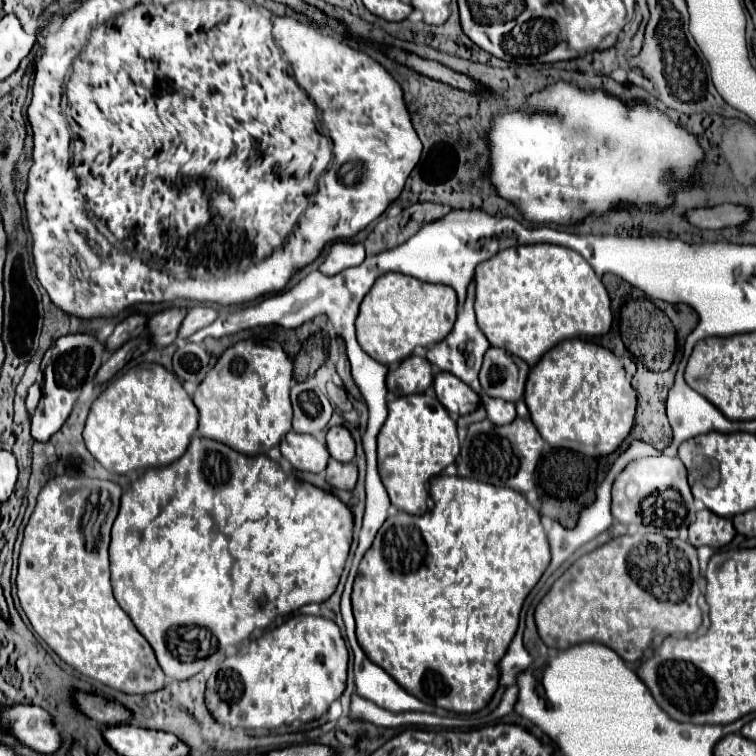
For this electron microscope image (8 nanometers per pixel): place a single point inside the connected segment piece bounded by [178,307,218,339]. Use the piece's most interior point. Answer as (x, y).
(197, 317)

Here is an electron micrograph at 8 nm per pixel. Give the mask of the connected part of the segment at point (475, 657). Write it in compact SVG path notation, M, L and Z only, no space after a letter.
M438 475L430 481L430 495L434 499L432 511L426 511L424 515L410 515L410 513L400 511L398 515L388 517L384 525L380 527L372 547L366 551L364 559L360 561L360 569L354 579L354 591L352 591L356 635L368 659L372 659L372 663L382 667L384 671L388 671L388 675L392 675L408 693L412 693L420 701L436 705L436 707L440 705L442 709L456 711L456 713L474 713L474 711L484 709L498 689L498 681L500 681L498 661L504 657L518 629L520 609L522 609L526 595L534 589L534 585L540 581L542 573L550 565L550 545L544 533L544 527L540 523L540 513L518 491L512 491L506 487L494 487L494 485L480 483L468 477Z

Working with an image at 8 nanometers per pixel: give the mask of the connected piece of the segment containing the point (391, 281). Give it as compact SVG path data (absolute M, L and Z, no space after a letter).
M402 273L382 275L364 297L356 319L360 347L376 361L394 367L404 357L410 357L416 347L432 347L440 343L454 327L458 315L456 291L448 285L422 283Z

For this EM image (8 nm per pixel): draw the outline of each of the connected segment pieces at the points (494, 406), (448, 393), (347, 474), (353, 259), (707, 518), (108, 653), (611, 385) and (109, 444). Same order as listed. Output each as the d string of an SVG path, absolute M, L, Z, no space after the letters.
M484 395L484 407L486 407L488 419L494 425L508 425L516 419L516 405L508 403L504 399L492 399L492 397Z
M438 373L434 379L434 389L440 403L456 415L468 415L482 403L482 397L476 391L470 391L470 387L452 373Z
M330 459L326 467L326 479L338 489L352 491L358 481L358 467L354 463L340 463L336 459Z
M334 243L330 253L326 255L320 271L324 275L336 275L348 267L356 267L364 261L364 245L362 243Z
M702 509L696 515L696 521L690 525L690 543L694 547L710 545L714 549L720 549L728 545L736 535L736 529L732 525L732 519L718 517L716 513Z
M62 475L48 481L40 491L36 509L24 529L16 578L17 594L34 631L64 663L116 691L152 693L164 689L166 675L148 641L112 595L109 545L112 523L120 507L120 493L122 489L116 483L102 479Z
M582 339L562 341L560 345L550 349L536 367L532 367L526 381L524 401L530 409L532 423L538 427L546 443L550 443L552 447L580 451L588 457L604 457L614 453L630 435L638 407L638 395L626 379L622 359L614 355L610 349Z
M156 365L156 369L130 369L124 375L116 377L102 395L92 403L86 429L84 429L84 441L88 451L98 459L98 463L112 471L112 473L128 473L134 469L146 469L146 467L164 467L180 459L184 451L188 449L188 443L198 429L198 409L192 401L192 397L184 391L182 383L176 379L174 373L166 371L164 367Z

